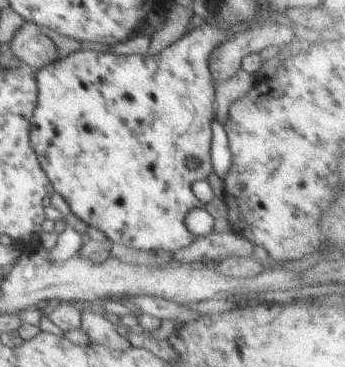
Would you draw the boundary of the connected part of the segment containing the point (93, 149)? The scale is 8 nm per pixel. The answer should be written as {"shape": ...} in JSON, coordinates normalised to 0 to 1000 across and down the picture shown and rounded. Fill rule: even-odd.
{"shape":[[[594,60],[554,84],[542,84],[496,125],[475,134],[452,153],[429,150],[333,150],[313,139],[229,139],[206,142],[177,166],[148,169],[148,174],[113,188],[104,210],[110,232],[110,272],[90,322],[87,387],[101,409],[119,455],[130,463],[142,493],[154,501],[157,520],[174,526],[200,556],[206,580],[217,583],[255,616],[275,619],[299,629],[304,643],[333,665],[374,670],[409,684],[438,687],[516,681],[551,668],[568,649],[542,629],[536,589],[565,564],[594,567],[594,553],[583,550],[554,518],[554,504],[565,493],[600,490],[603,477],[617,469],[614,433],[609,425],[609,390],[614,387],[614,330],[623,324],[623,275],[635,264],[629,229],[614,213],[603,161],[620,134],[641,123],[670,95],[687,90],[687,76],[612,68]],[[565,428],[577,439],[568,460],[548,460],[542,433]]]}

